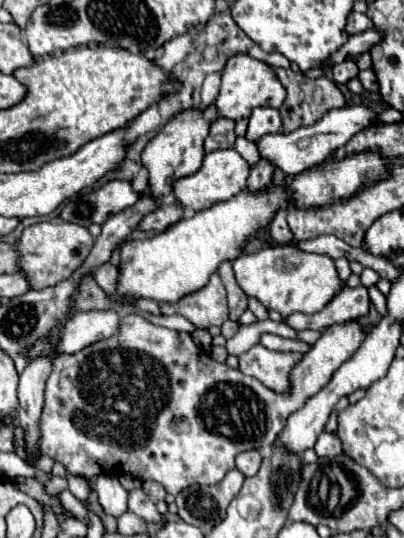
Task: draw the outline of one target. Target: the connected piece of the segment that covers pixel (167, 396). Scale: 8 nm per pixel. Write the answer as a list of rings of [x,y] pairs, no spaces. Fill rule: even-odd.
[[[135,313],[121,315],[119,333],[113,337],[101,339],[79,353],[57,355],[53,359],[53,371],[45,383],[41,455],[63,463],[71,475],[97,477],[103,473],[129,473],[139,481],[151,479],[161,483],[171,495],[179,495],[193,483],[215,485],[235,467],[235,457],[241,451],[273,445],[287,417],[329,383],[331,375],[359,349],[363,339],[365,333],[361,333],[361,323],[357,321],[329,327],[293,367],[289,391],[275,393],[255,377],[211,359],[193,343],[191,333],[153,325]]]

